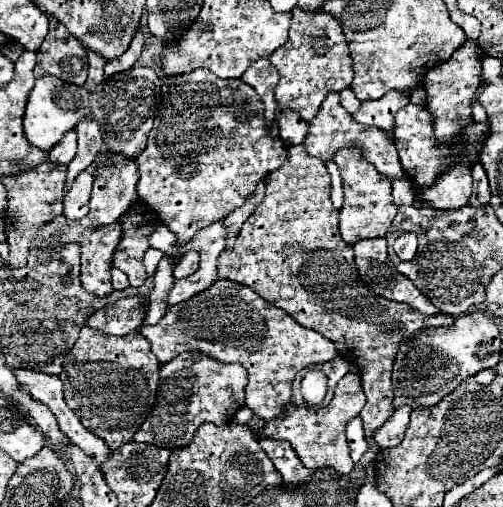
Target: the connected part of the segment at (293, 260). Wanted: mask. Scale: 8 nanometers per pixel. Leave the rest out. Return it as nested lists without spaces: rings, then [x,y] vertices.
[[[302,144],[290,146],[286,164],[268,174],[266,196],[262,204],[240,228],[234,248],[224,250],[218,258],[218,276],[224,280],[250,286],[266,302],[292,314],[292,318],[300,322],[302,326],[320,332],[330,342],[334,342],[342,358],[348,358],[348,362],[360,370],[362,388],[366,392],[366,406],[360,412],[360,418],[364,422],[364,432],[370,442],[368,452],[360,458],[362,466],[364,462],[372,462],[378,454],[378,446],[372,442],[374,430],[380,428],[394,412],[394,394],[390,386],[390,374],[392,374],[392,364],[394,364],[398,348],[402,346],[402,342],[408,342],[410,338],[414,338],[426,328],[452,326],[456,320],[454,316],[442,314],[442,312],[434,316],[426,316],[410,308],[408,304],[392,302],[392,300],[380,298],[378,294],[362,290],[362,278],[354,264],[352,246],[344,242],[338,232],[338,210],[330,202],[330,174],[324,162],[306,154]]]

